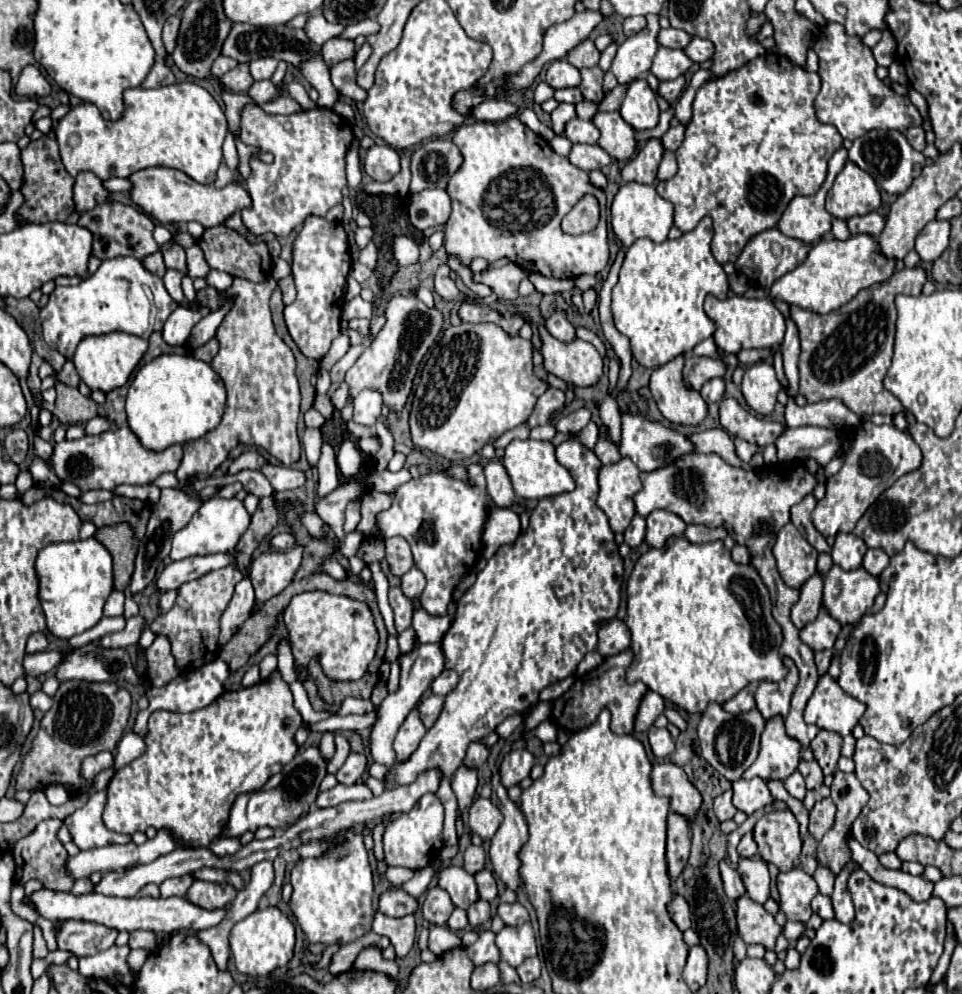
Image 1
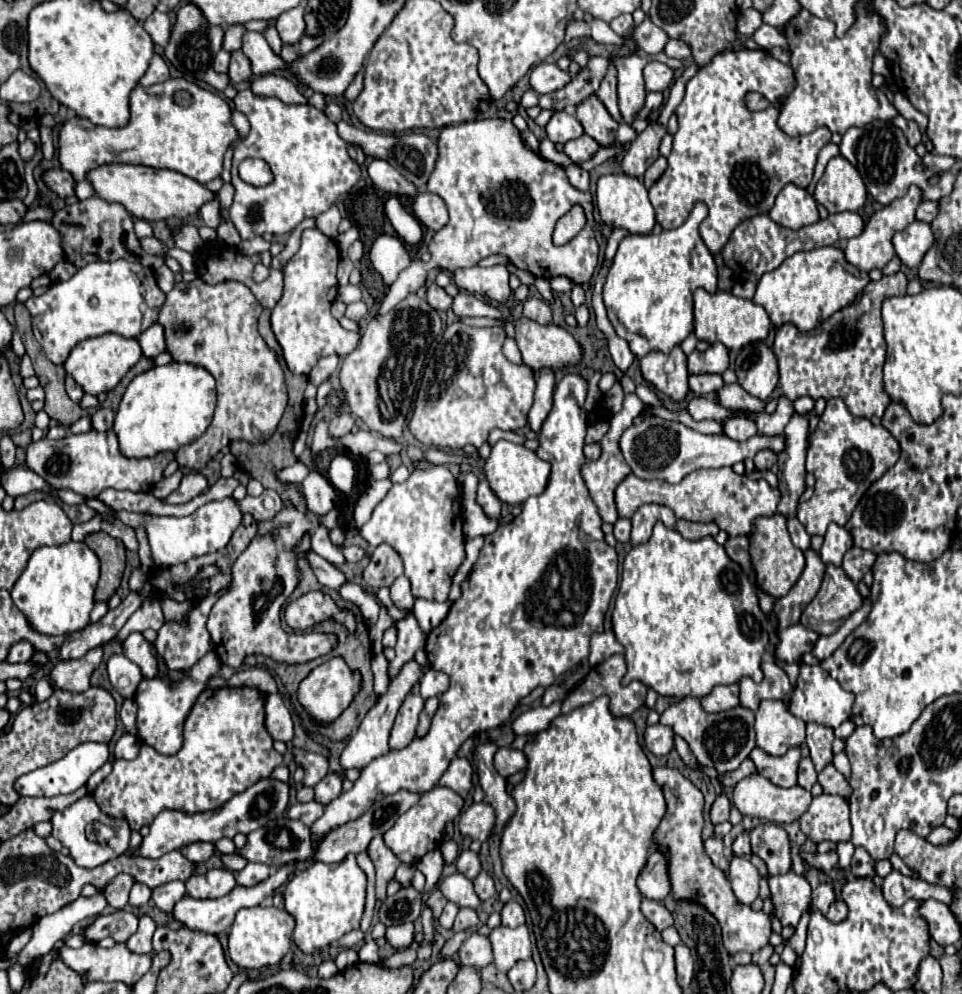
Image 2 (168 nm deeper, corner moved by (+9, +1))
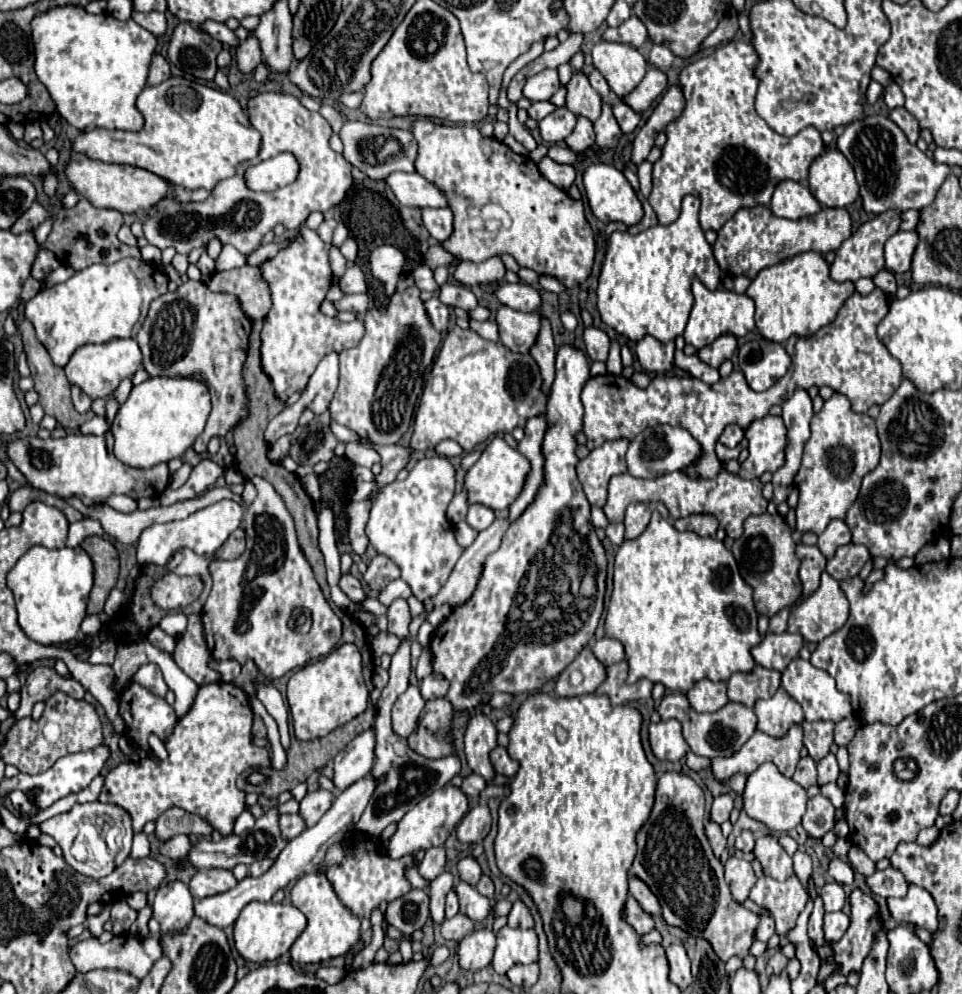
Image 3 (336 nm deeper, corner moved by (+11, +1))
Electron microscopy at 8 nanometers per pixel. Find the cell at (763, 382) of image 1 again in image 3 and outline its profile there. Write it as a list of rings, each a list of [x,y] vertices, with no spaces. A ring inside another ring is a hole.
[[[755,339],[739,347],[737,361],[749,387],[755,391],[769,389],[791,365],[791,357],[785,347],[767,339]]]

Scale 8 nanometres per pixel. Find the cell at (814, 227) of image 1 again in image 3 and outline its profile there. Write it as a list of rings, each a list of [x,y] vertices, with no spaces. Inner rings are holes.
[[[781,181],[775,187],[769,207],[777,217],[785,219],[801,219],[807,215],[815,215],[821,209],[809,187],[797,181]]]

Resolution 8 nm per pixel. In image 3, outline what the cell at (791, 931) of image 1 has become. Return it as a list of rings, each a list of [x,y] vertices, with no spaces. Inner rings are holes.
[[[759,915],[759,927],[755,929],[755,939],[757,941],[767,941],[775,933],[775,923],[771,915]]]

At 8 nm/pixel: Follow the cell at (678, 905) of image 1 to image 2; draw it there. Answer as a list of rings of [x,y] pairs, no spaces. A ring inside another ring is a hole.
[[[643,899],[641,911],[657,927],[657,931],[673,927],[673,915],[669,913],[669,909],[663,903],[653,903],[653,899]]]

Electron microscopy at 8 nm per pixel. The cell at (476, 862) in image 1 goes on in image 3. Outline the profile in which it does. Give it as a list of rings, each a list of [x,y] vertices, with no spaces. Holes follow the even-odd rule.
[[[465,857],[459,861],[459,877],[461,881],[469,883],[471,887],[475,887],[481,879],[481,867],[473,857]]]

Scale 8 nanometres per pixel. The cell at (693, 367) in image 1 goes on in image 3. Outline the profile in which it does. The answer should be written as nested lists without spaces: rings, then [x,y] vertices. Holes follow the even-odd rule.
[[[727,333],[727,335],[721,335],[719,339],[715,339],[711,345],[703,347],[699,351],[699,357],[711,367],[719,367],[725,359],[733,357],[735,349],[737,349],[737,337]]]

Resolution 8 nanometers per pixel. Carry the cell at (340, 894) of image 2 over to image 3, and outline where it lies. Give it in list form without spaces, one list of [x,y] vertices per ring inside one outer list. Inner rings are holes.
[[[323,873],[303,875],[291,889],[291,903],[307,917],[307,927],[299,939],[291,945],[291,959],[297,963],[319,963],[335,957],[343,957],[359,941],[361,921],[343,907],[335,895],[331,883]]]

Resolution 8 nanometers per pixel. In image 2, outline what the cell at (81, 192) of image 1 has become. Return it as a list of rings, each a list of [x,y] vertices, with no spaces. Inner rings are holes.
[[[53,169],[53,171],[47,171],[43,175],[45,183],[61,197],[61,199],[67,199],[67,197],[73,197],[75,193],[75,181],[73,181],[73,175],[69,175],[69,171],[63,171],[63,169]]]

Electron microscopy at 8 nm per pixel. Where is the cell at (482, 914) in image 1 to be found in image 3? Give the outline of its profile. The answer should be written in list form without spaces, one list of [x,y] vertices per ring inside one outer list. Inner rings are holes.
[[[457,913],[455,917],[443,921],[443,925],[441,925],[441,935],[443,935],[447,941],[459,943],[459,941],[461,941],[465,935],[469,935],[473,929],[475,929],[473,921],[471,921],[467,915]]]

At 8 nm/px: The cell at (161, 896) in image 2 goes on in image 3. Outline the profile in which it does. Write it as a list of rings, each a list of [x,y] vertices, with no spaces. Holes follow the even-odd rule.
[[[181,881],[159,887],[153,901],[153,917],[161,925],[161,935],[183,933],[189,921],[195,917],[193,903],[195,899],[189,893],[189,887]]]

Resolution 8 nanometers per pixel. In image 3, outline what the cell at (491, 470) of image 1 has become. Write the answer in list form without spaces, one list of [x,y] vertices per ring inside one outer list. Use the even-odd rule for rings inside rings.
[[[471,505],[465,521],[467,521],[473,529],[483,531],[483,529],[487,529],[487,527],[493,523],[493,519],[495,519],[495,515],[493,515],[493,511],[491,511],[489,507],[483,507],[483,505]]]

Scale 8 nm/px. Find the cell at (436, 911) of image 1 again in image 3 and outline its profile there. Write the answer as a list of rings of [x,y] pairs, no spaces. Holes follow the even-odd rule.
[[[449,871],[441,873],[437,879],[431,881],[429,897],[431,897],[431,917],[435,923],[445,921],[445,897],[451,891],[453,881],[455,881],[455,877]]]

